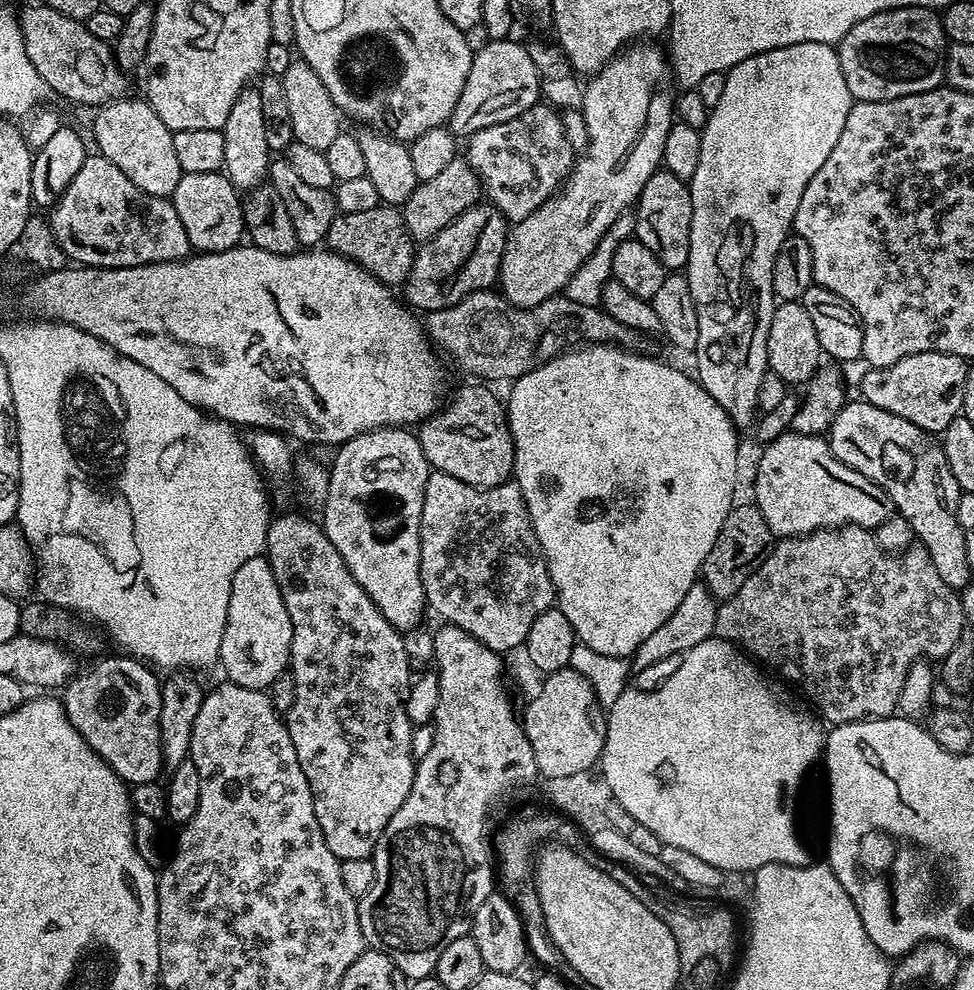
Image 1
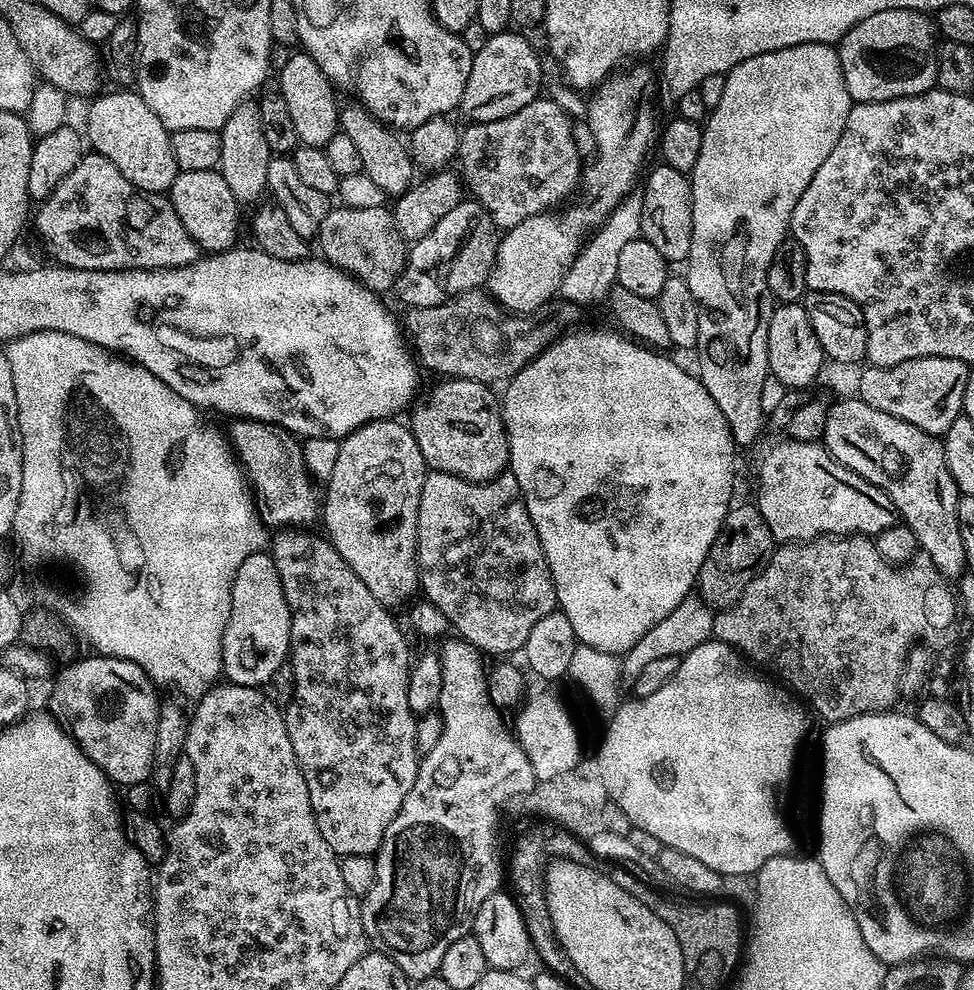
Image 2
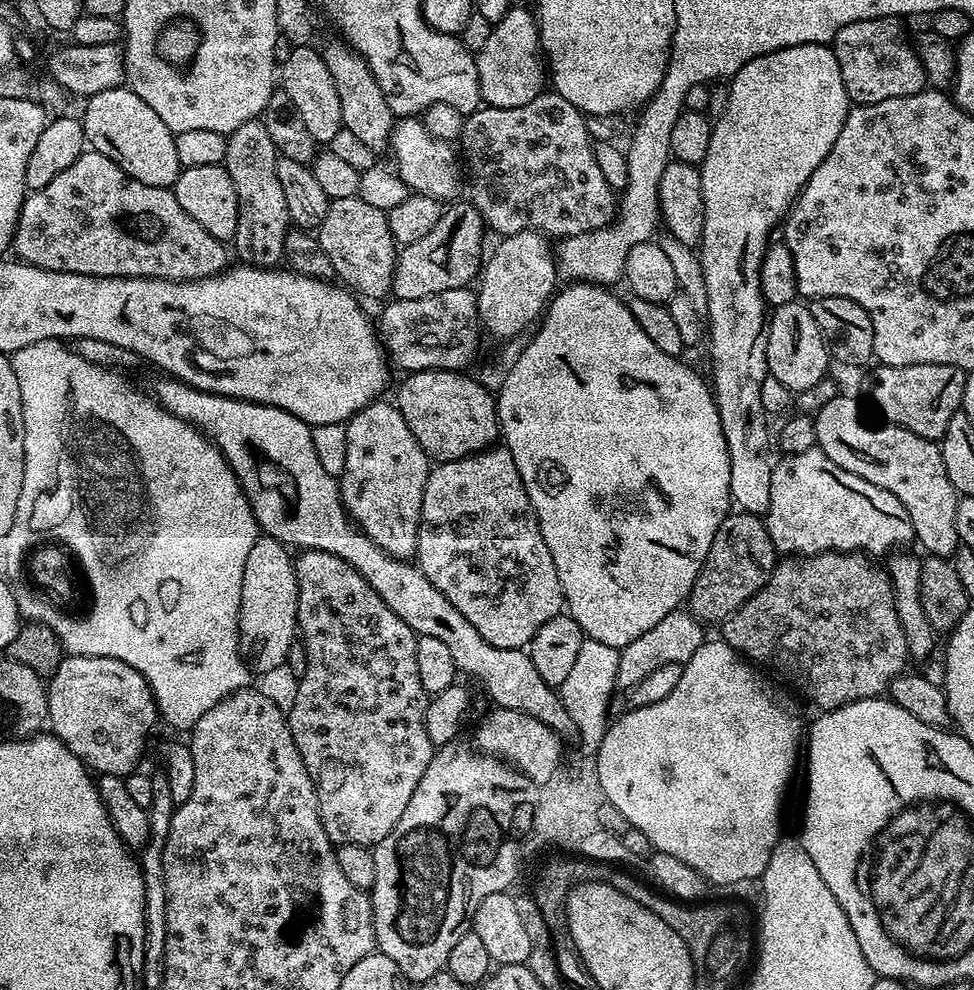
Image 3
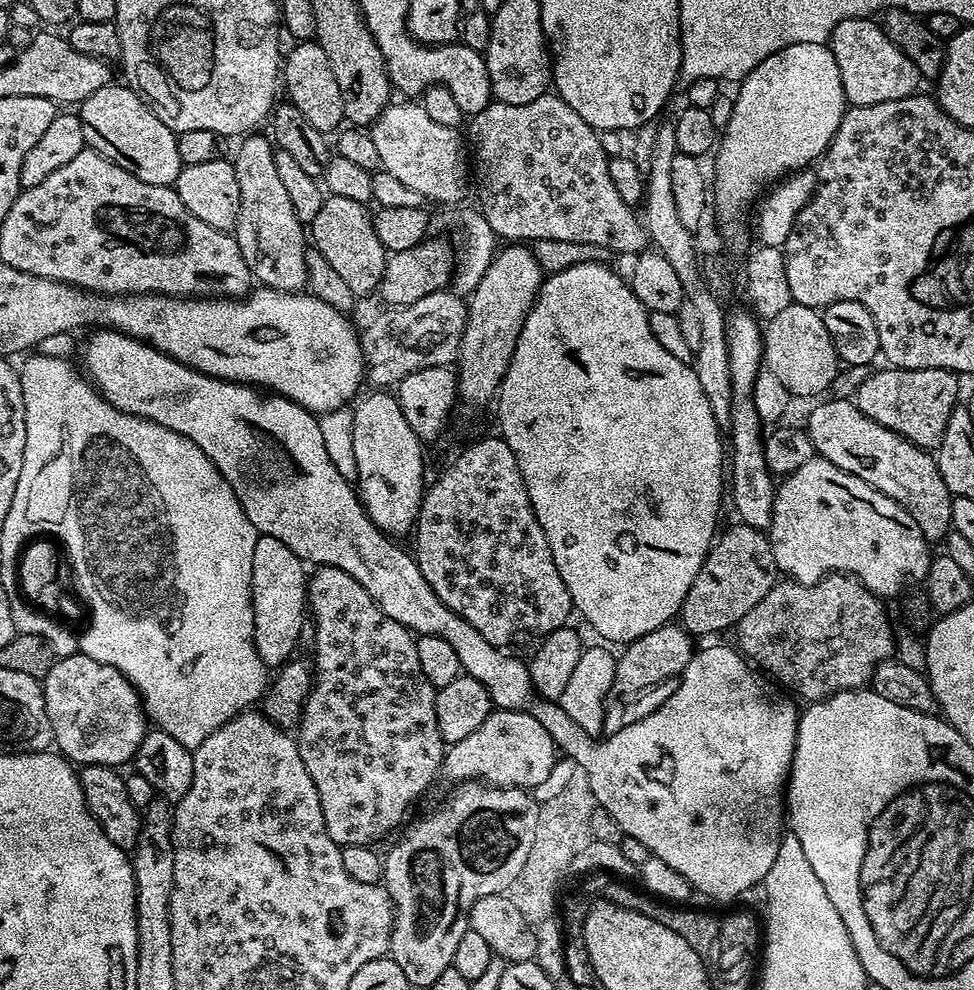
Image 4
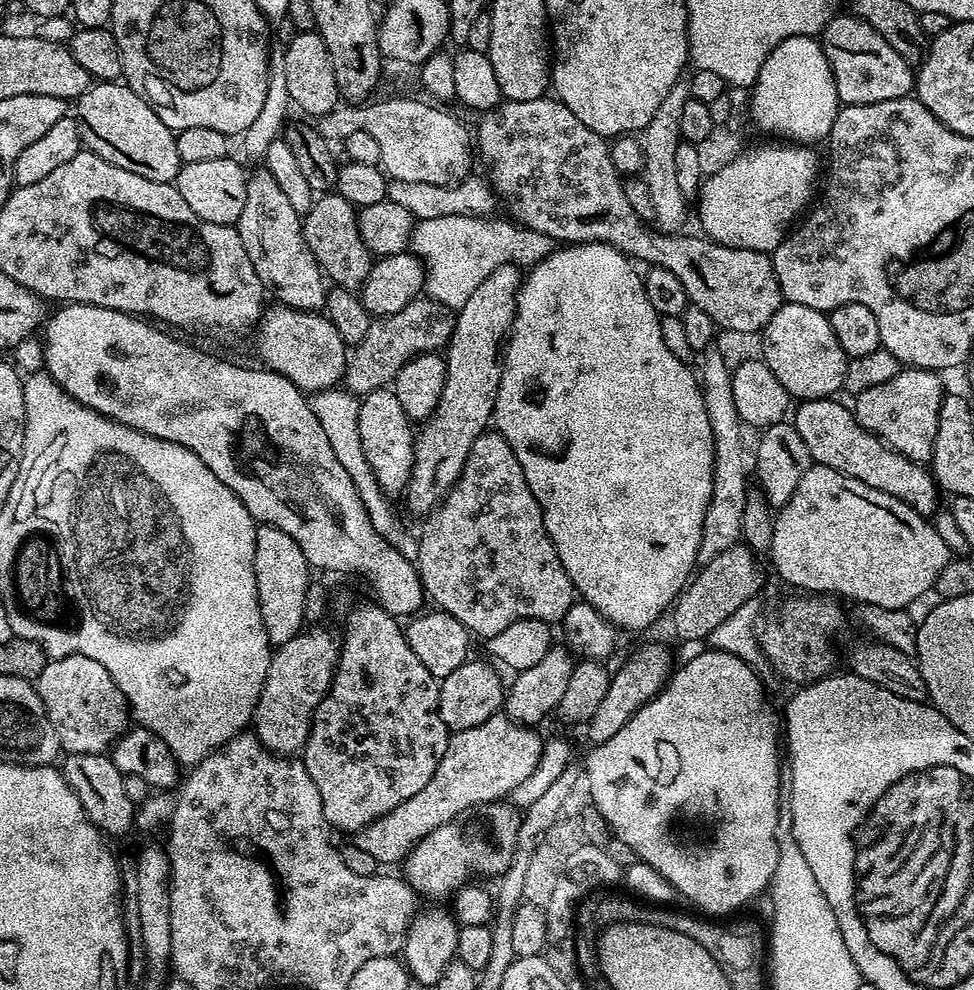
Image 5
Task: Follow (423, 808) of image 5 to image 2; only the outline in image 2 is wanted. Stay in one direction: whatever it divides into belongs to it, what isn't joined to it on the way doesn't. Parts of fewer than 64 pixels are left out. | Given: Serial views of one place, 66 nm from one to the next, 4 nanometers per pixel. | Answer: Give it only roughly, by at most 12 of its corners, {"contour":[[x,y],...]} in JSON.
{"contour":[[530,696],[514,735],[537,781],[582,759],[580,736],[554,697]]}

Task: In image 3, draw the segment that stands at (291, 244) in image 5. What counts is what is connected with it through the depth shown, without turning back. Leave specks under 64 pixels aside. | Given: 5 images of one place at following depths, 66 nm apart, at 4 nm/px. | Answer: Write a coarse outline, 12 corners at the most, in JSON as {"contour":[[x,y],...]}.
{"contour":[[263,121],[227,135],[239,261],[277,267],[288,207]]}

